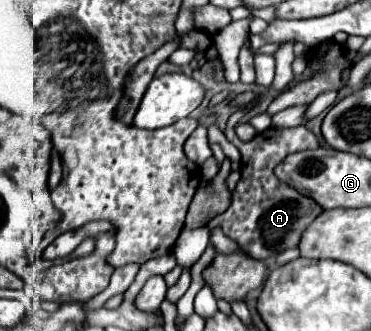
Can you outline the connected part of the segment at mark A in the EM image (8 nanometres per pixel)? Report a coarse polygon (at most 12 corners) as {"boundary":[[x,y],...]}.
{"boundary":[[305,125],[269,127],[241,151],[221,225],[255,259],[299,245],[321,215],[315,199],[277,179],[291,153],[319,147]]}

